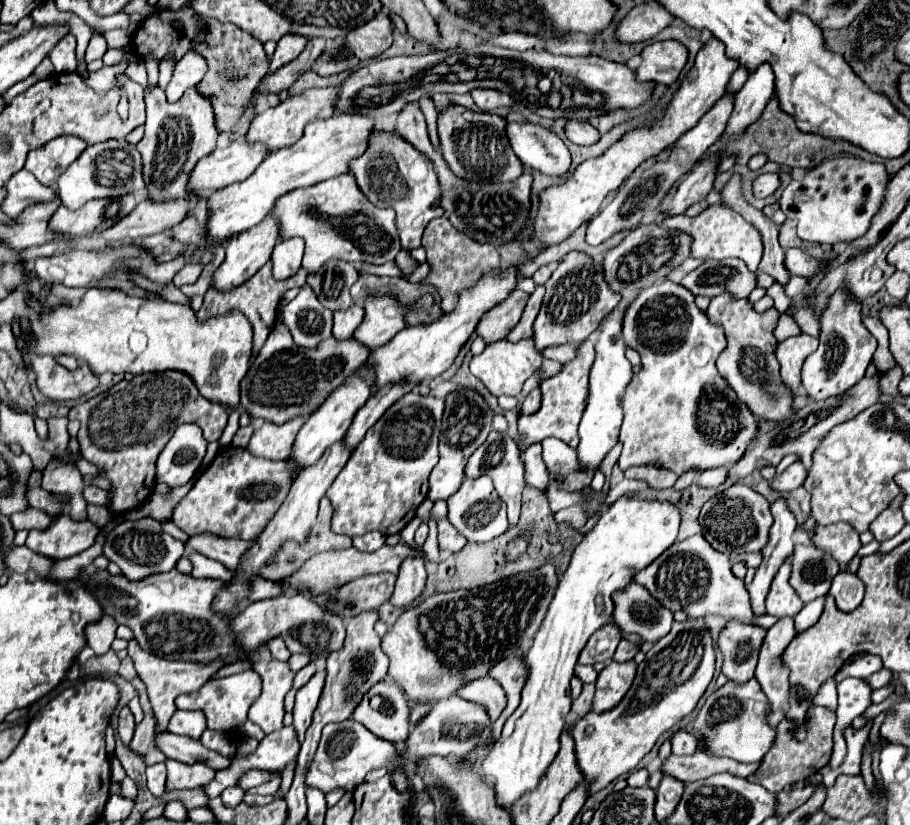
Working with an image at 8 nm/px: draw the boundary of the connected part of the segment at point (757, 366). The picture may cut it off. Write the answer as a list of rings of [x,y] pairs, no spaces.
[[[723,292],[721,296],[711,298],[707,316],[713,322],[721,322],[727,336],[727,348],[717,358],[719,374],[729,382],[735,394],[749,406],[749,410],[755,416],[761,416],[767,420],[779,420],[779,422],[787,420],[791,416],[793,396],[783,386],[779,378],[779,362],[775,360],[777,340],[773,330],[777,328],[779,312],[775,308],[769,308],[763,314],[759,314],[755,312],[753,302],[749,302],[747,298],[737,300],[735,296],[729,296],[727,292]]]

